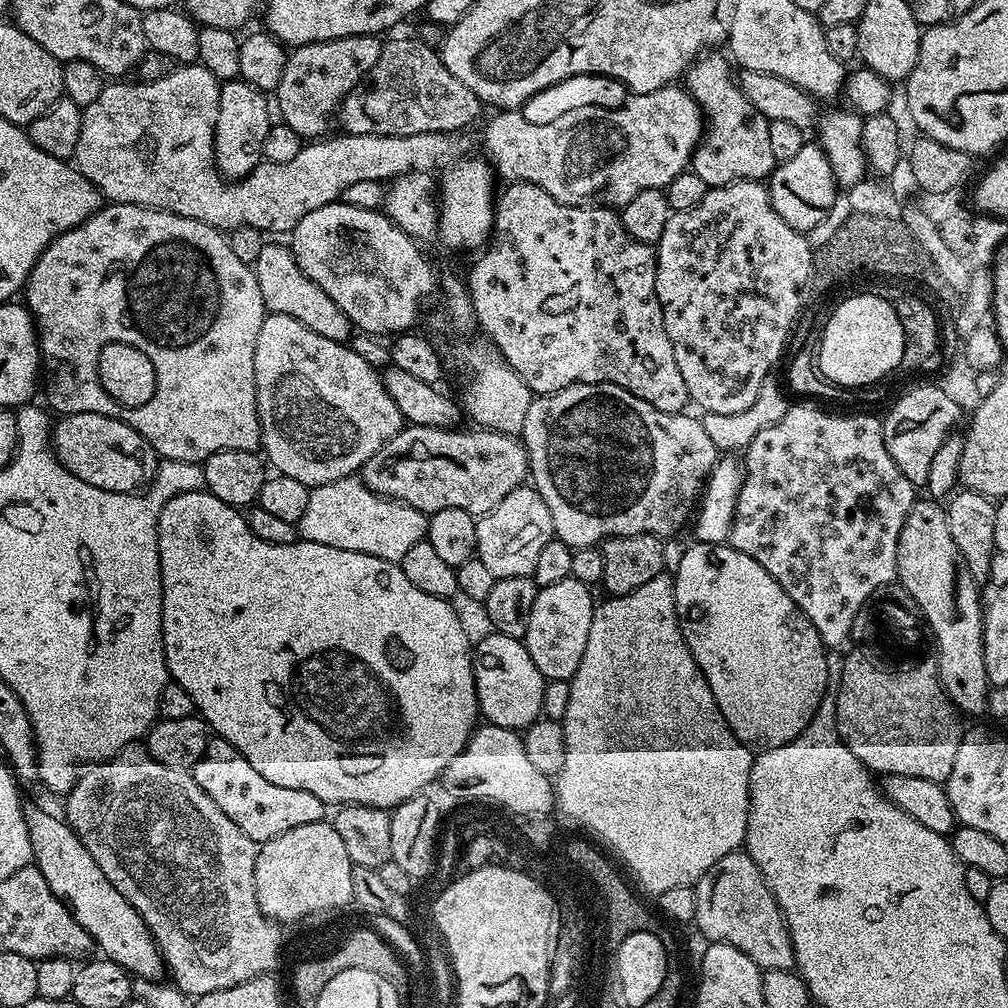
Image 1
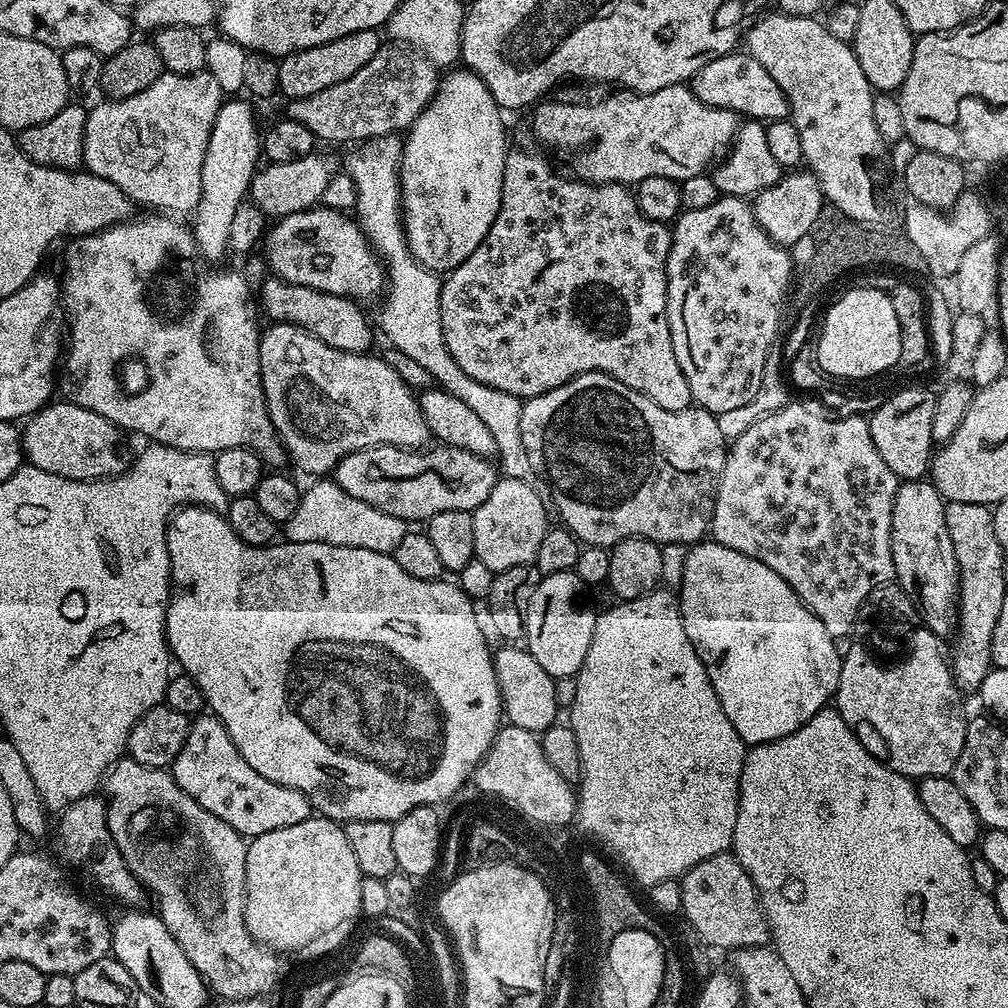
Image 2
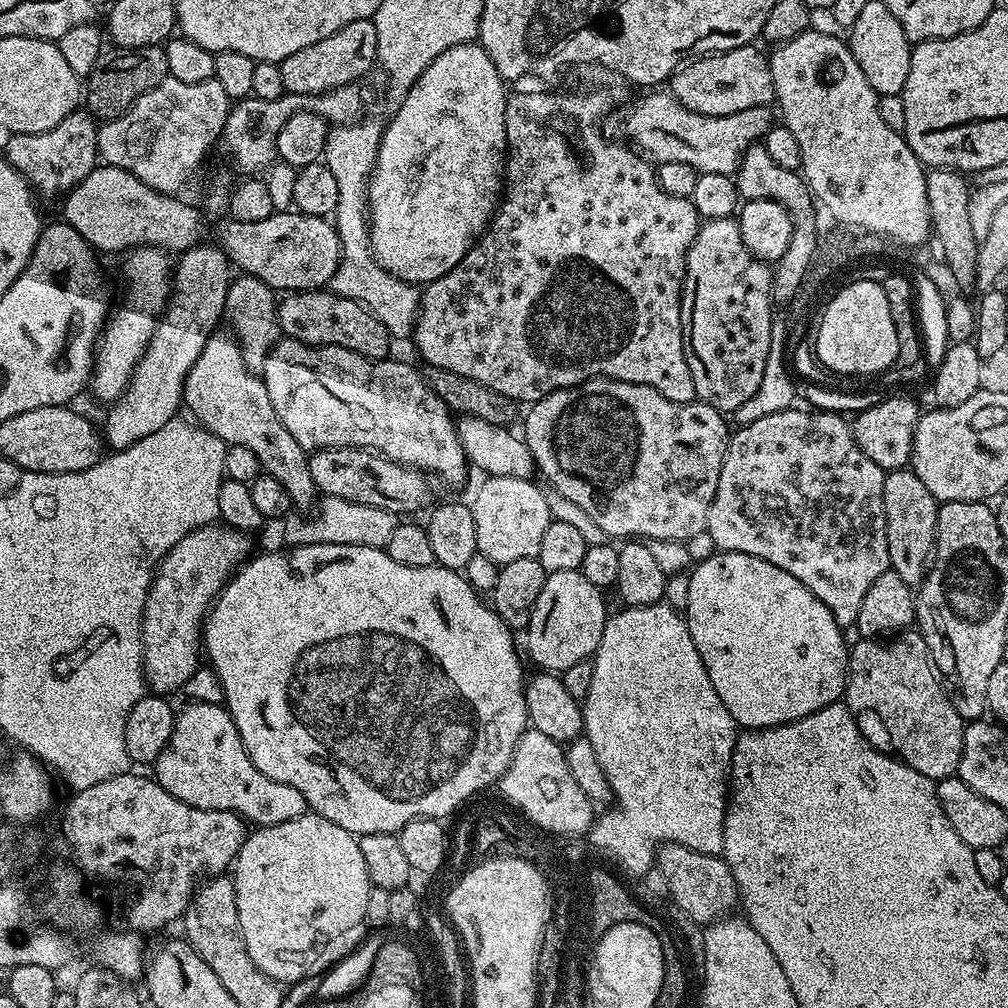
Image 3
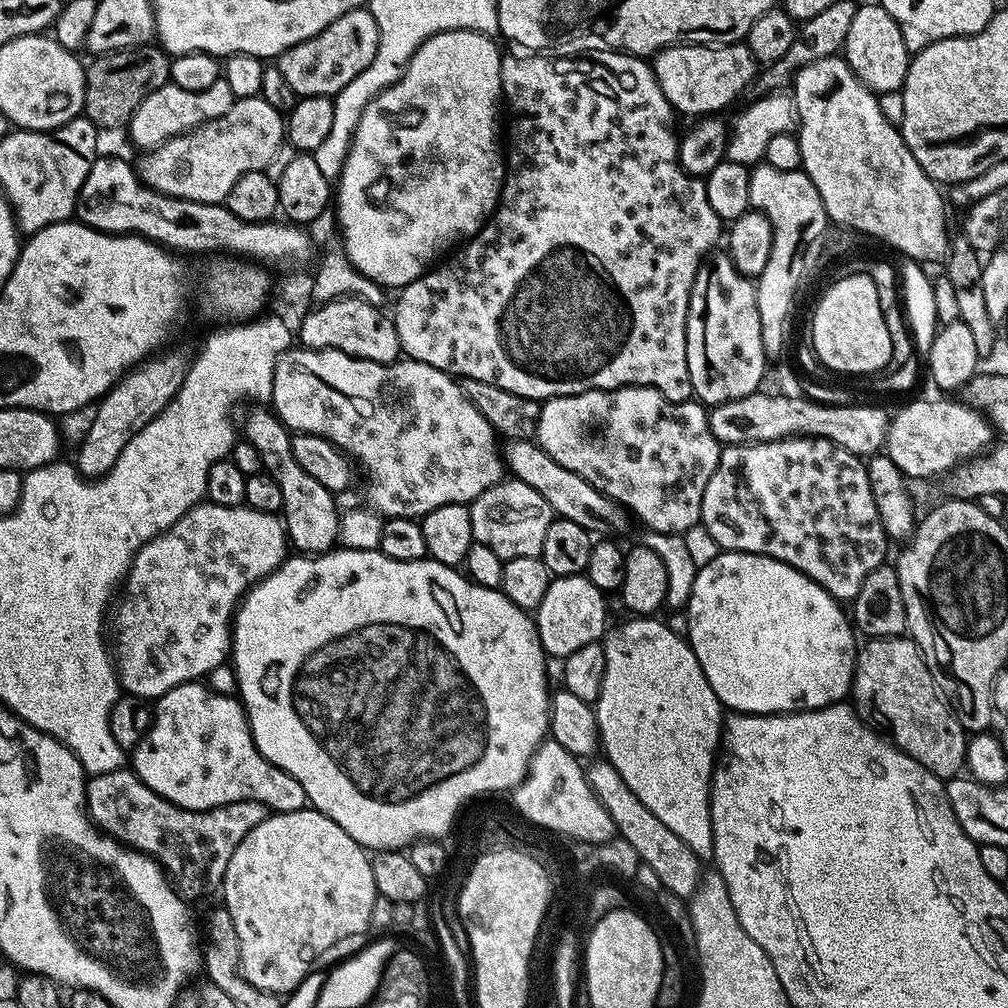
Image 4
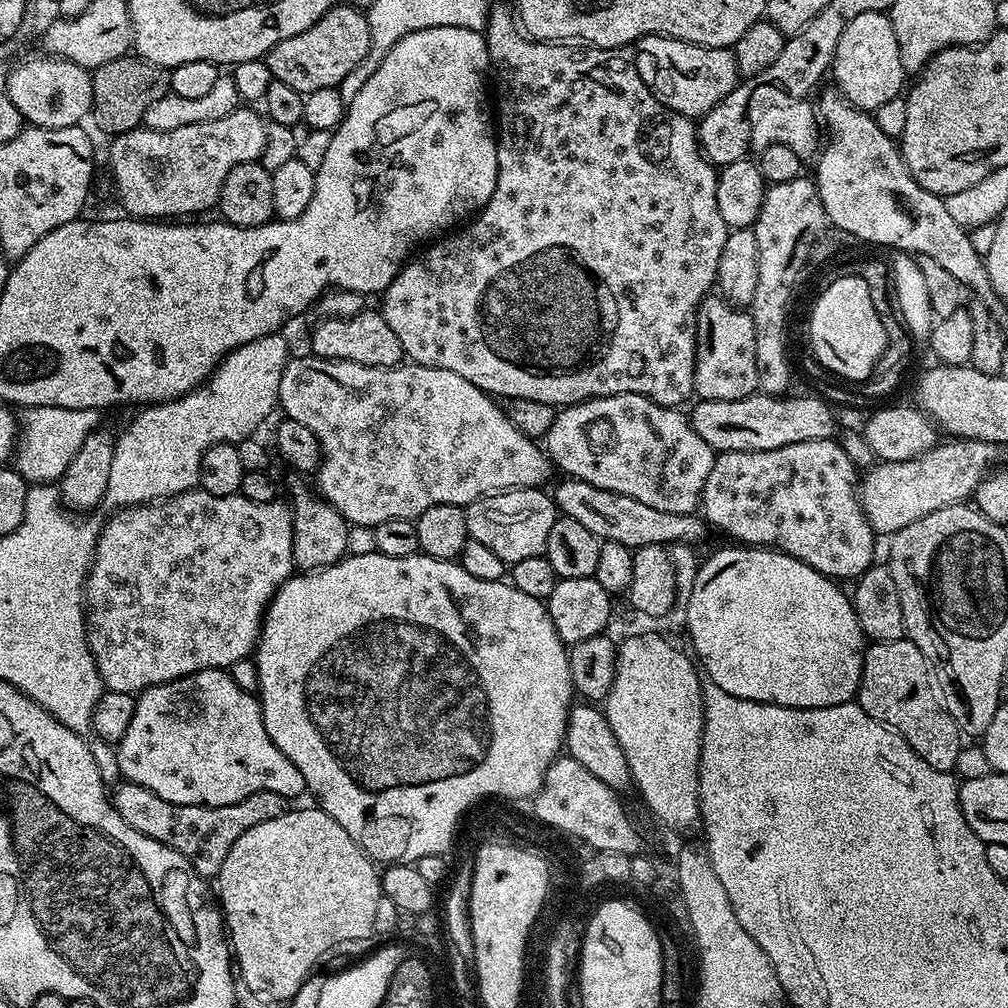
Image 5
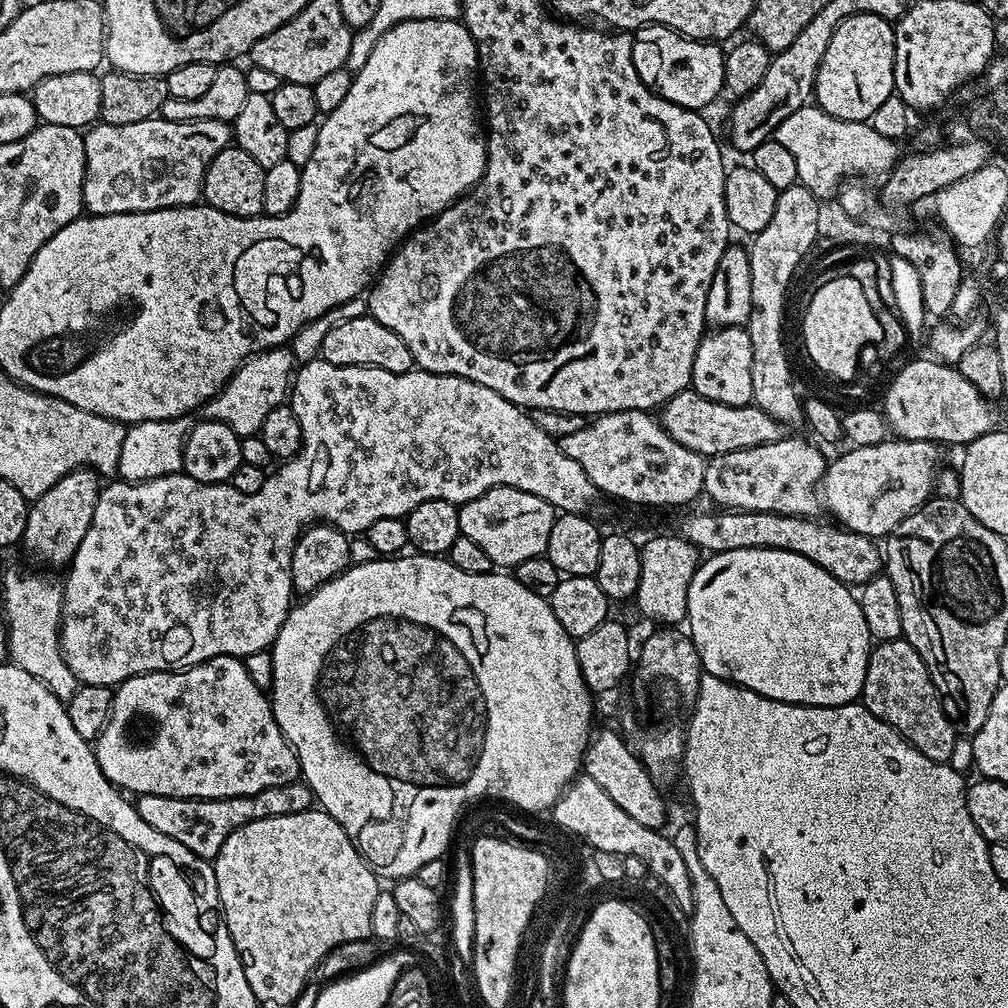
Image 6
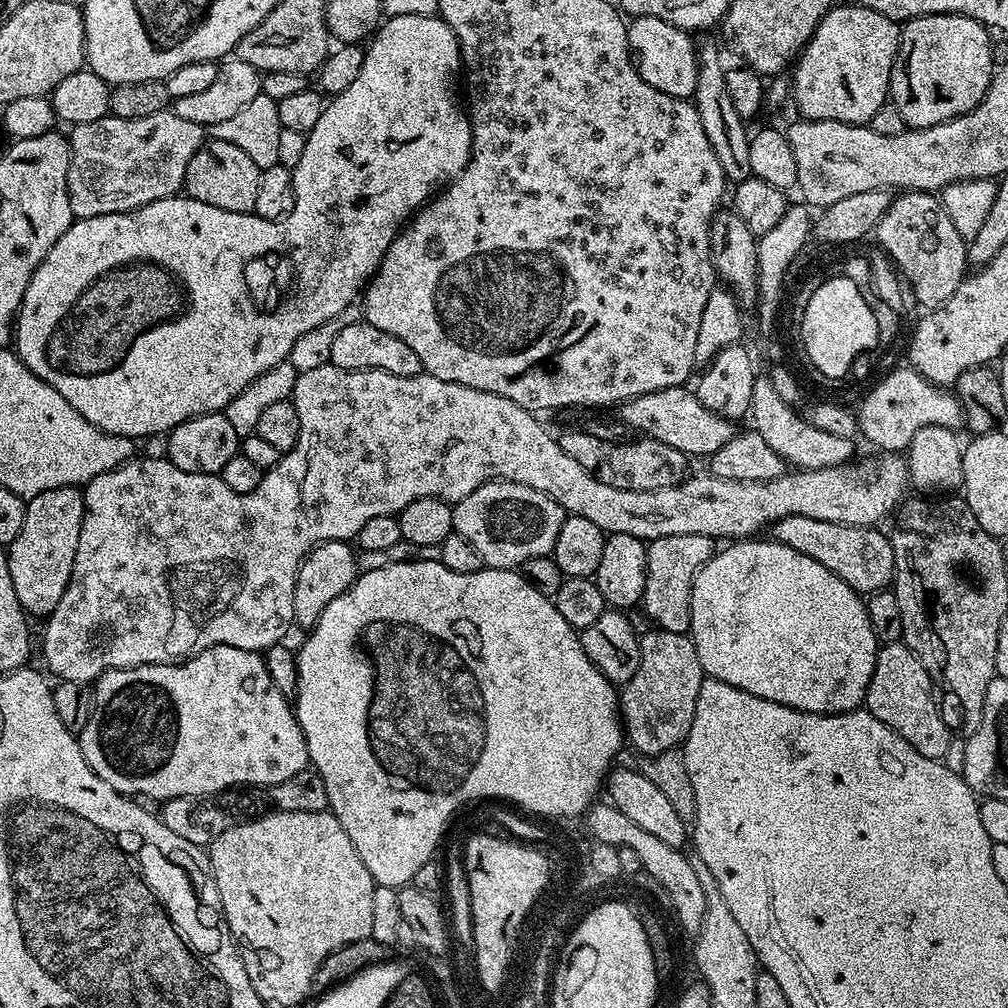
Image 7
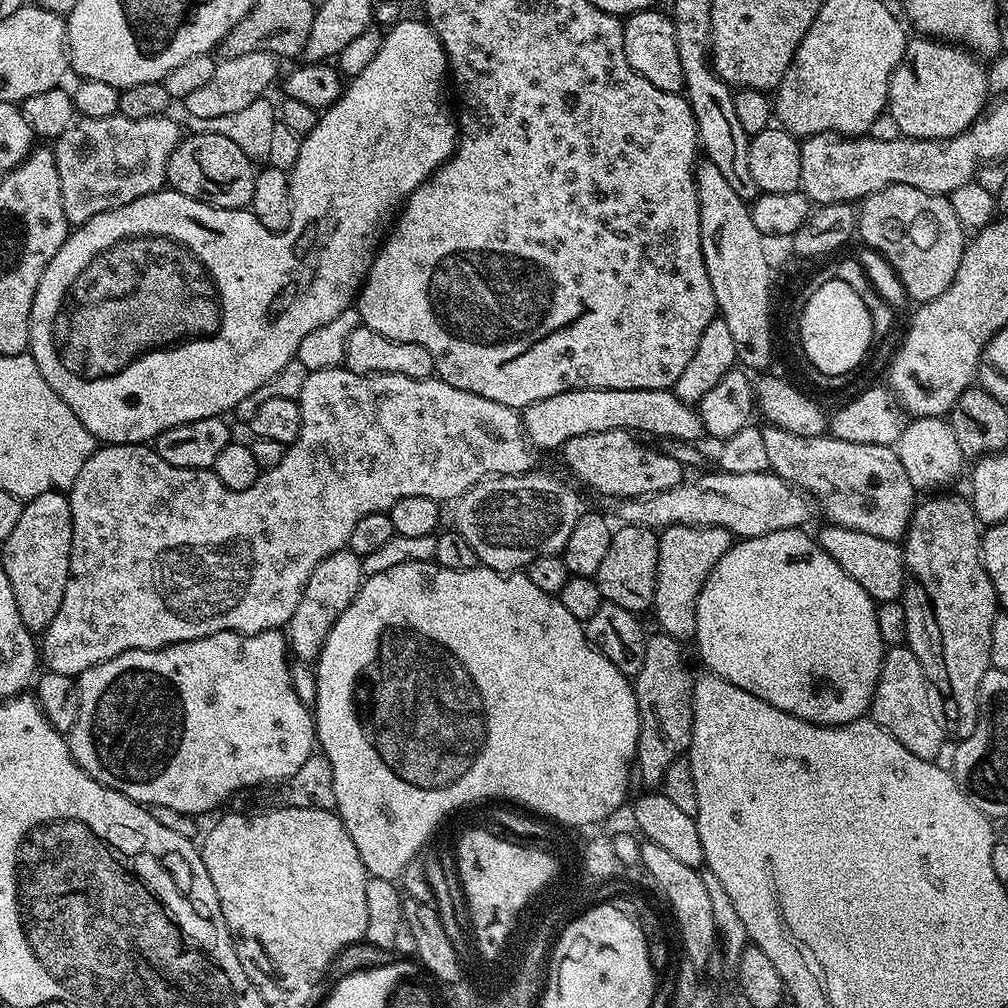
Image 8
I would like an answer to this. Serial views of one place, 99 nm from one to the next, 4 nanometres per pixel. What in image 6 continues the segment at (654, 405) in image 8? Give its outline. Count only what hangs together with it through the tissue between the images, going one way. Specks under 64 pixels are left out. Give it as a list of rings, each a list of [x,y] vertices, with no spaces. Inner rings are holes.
[[[691,390],[674,394],[674,398],[667,400],[659,409],[658,419],[674,442],[682,442],[686,450],[694,450],[705,458],[726,454],[730,450],[746,450],[750,446],[769,444],[782,436],[779,422],[755,404],[722,406],[722,402],[710,402],[710,398],[702,398],[702,394]]]

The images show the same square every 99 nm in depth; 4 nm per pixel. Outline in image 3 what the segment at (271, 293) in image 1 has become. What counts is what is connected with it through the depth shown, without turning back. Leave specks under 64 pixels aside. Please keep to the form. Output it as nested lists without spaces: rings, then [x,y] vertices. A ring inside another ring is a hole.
[[[330,290],[293,292],[279,301],[276,317],[280,320],[280,331],[287,339],[297,340],[313,346],[345,348],[365,356],[367,360],[383,360],[389,355],[390,337],[386,326],[374,318],[363,304],[350,298],[335,296]]]

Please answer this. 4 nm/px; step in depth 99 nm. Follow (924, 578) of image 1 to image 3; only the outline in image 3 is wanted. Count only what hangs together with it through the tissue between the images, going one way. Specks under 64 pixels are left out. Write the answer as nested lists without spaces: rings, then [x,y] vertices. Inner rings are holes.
[[[891,469],[883,482],[883,509],[886,510],[886,534],[890,550],[890,568],[913,586],[924,579],[936,547],[939,503],[911,469]]]

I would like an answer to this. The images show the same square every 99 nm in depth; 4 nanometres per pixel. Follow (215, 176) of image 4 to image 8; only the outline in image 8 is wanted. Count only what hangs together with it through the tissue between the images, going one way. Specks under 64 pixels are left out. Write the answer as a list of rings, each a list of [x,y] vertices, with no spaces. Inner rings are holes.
[[[117,114],[93,120],[80,118],[55,140],[58,182],[62,182],[62,210],[66,210],[69,225],[79,226],[106,210],[126,206],[126,202],[134,202],[134,198],[159,192],[165,187],[170,154],[174,154],[182,139],[181,125],[176,125],[170,117],[171,115],[165,114],[135,120]]]

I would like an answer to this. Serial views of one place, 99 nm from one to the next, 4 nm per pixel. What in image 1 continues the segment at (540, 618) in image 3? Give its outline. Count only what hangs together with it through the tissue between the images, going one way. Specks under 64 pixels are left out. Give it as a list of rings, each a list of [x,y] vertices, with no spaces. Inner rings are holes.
[[[573,576],[562,578],[562,582],[554,582],[554,586],[537,591],[534,606],[530,606],[523,641],[530,658],[534,658],[534,666],[538,666],[545,681],[571,681],[578,670],[578,662],[582,662],[582,654],[586,654],[586,638],[590,638],[594,607],[592,592],[589,585],[578,582]]]

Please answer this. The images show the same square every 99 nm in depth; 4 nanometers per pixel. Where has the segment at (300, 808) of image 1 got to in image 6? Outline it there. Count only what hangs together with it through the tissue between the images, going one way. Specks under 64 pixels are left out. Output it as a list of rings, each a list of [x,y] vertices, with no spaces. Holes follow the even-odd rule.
[[[219,656],[206,662],[196,664],[193,668],[182,668],[174,672],[151,672],[138,674],[134,678],[126,678],[126,682],[115,685],[112,694],[112,709],[108,715],[106,726],[94,741],[96,761],[106,774],[110,783],[128,794],[158,794],[159,796],[177,796],[183,800],[225,800],[231,796],[253,796],[258,790],[266,790],[270,786],[282,786],[300,776],[300,763],[296,751],[288,744],[282,734],[278,722],[272,713],[272,702],[265,689],[254,686],[250,674],[246,674],[243,659],[238,656]]]

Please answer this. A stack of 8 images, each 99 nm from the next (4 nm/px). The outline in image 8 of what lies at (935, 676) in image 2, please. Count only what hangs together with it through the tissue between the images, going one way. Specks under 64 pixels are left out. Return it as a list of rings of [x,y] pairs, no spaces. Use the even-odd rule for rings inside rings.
[[[907,646],[889,647],[885,651],[882,670],[874,690],[870,718],[879,728],[884,728],[891,736],[898,738],[898,742],[902,742],[902,746],[906,746],[906,750],[910,750],[910,754],[918,754],[918,758],[923,760],[935,761],[936,755],[944,748],[946,728],[945,725],[944,728],[940,725],[940,720],[936,717],[936,708],[932,705],[932,696],[934,697],[934,692],[929,685],[928,675],[922,670],[916,655]]]

